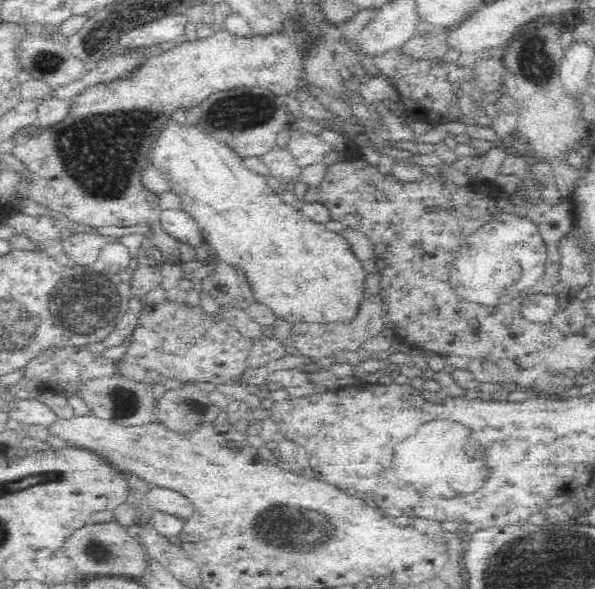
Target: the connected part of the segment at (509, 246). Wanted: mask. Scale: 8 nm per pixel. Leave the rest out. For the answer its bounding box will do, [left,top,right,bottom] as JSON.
[450,214,545,306]

